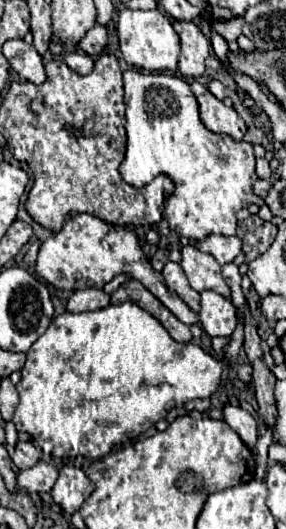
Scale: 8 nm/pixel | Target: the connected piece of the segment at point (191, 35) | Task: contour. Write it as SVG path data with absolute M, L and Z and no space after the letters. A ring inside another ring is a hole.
M175 20L173 28L181 38L179 72L191 78L201 76L205 72L205 58L209 56L209 40L193 22Z

